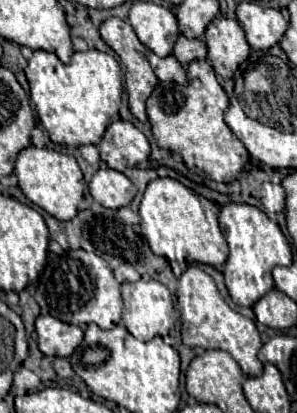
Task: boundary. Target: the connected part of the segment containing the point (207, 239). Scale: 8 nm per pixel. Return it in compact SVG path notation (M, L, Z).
M154 179L148 183L140 203L140 227L152 253L166 259L184 259L186 263L204 263L222 269L228 259L228 245L218 225L220 207L194 193L174 179Z

